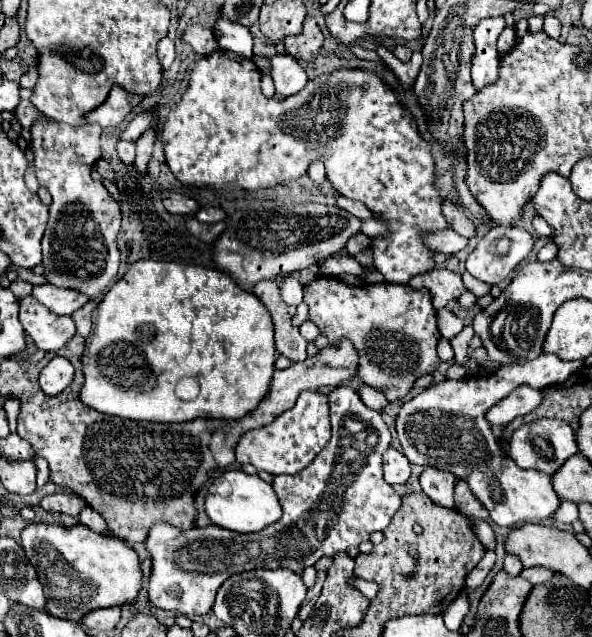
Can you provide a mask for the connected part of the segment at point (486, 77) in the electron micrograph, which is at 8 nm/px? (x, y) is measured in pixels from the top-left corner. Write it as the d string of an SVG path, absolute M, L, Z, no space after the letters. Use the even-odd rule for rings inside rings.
M505 17L483 19L473 31L475 37L475 55L471 65L471 79L477 91L493 85L499 77L499 53L497 53L497 37L507 27Z

